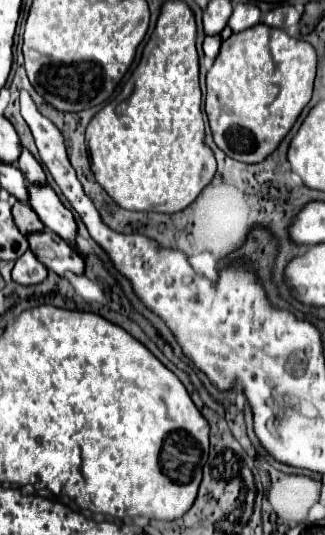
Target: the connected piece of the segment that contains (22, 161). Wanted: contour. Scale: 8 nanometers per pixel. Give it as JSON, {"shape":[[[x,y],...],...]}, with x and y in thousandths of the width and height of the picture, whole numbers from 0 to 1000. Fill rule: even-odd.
{"shape":[[[68,275],[68,286],[55,293],[55,316],[74,323],[86,342],[142,342],[142,327],[123,305],[98,293],[98,286],[80,275]]]}

